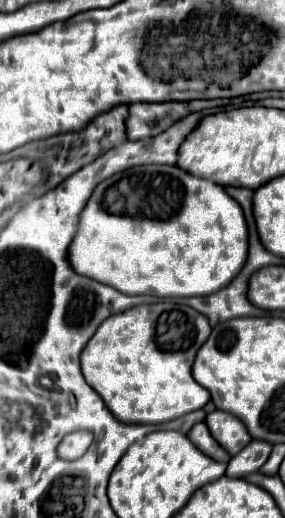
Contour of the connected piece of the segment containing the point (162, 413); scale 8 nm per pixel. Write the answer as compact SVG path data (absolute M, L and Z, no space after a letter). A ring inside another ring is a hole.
M170 301L138 305L122 313L110 315L92 339L86 343L80 363L86 383L102 397L112 415L122 423L164 423L178 419L186 413L202 409L208 403L208 391L192 377L192 361L200 345L208 339L208 319L188 305L176 305Z

